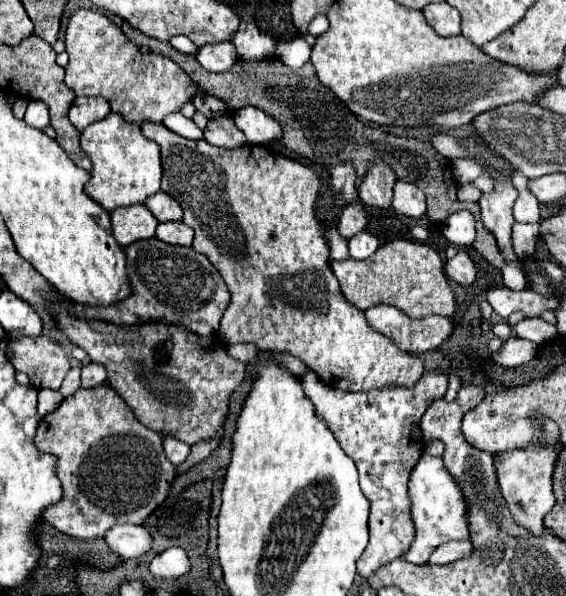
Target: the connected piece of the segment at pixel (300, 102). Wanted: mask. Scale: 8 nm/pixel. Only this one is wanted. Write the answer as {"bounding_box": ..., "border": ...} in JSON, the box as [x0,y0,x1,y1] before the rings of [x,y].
{"bounding_box":[122,22,466,250],"border":[[[128,22],[122,24],[122,30],[134,44],[138,44],[138,46],[146,44],[146,46],[150,46],[152,52],[164,54],[164,56],[172,58],[174,62],[178,62],[180,68],[184,68],[190,74],[190,78],[200,84],[200,88],[204,92],[222,98],[232,112],[240,110],[242,106],[256,106],[256,108],[268,112],[270,116],[274,116],[276,120],[280,120],[280,124],[284,128],[284,138],[280,144],[284,144],[288,150],[292,150],[304,158],[310,158],[312,162],[324,164],[324,166],[352,162],[358,178],[366,176],[368,166],[372,162],[388,164],[396,172],[398,180],[412,182],[418,188],[422,188],[422,192],[428,196],[426,216],[430,220],[426,216],[408,218],[408,216],[402,216],[394,210],[366,208],[370,214],[370,222],[368,222],[366,230],[372,232],[374,236],[380,236],[382,244],[386,244],[394,238],[418,240],[416,234],[424,232],[420,242],[424,242],[424,238],[426,238],[426,244],[436,250],[438,250],[438,246],[440,248],[444,246],[446,240],[442,238],[442,224],[438,224],[438,222],[446,220],[452,212],[466,208],[466,204],[456,198],[458,184],[454,182],[450,162],[446,158],[442,158],[426,142],[412,140],[412,138],[398,138],[398,136],[392,136],[376,126],[370,126],[370,124],[364,124],[362,120],[358,120],[348,110],[348,106],[344,106],[342,100],[338,100],[334,96],[334,92],[330,88],[320,84],[320,80],[314,72],[314,66],[310,62],[306,62],[298,70],[292,70],[284,62],[280,62],[276,56],[270,56],[268,60],[252,60],[252,62],[238,60],[226,72],[208,72],[198,64],[198,60],[194,56],[178,52],[170,42],[162,42],[162,40],[144,36],[138,28],[132,28]]]}

